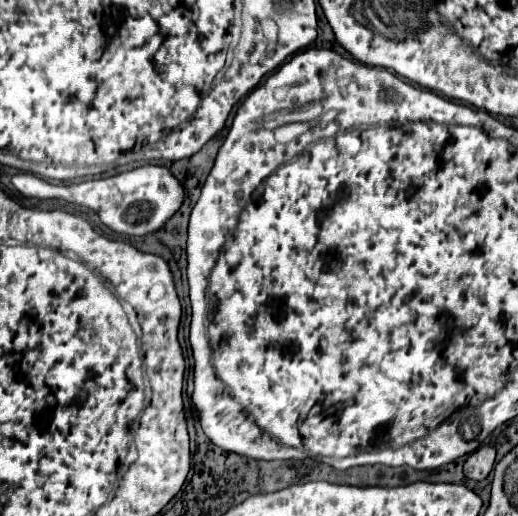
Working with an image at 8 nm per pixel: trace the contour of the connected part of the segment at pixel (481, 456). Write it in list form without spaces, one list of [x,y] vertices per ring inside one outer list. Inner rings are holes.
[[[481,446],[477,448],[467,460],[465,460],[465,476],[471,480],[485,480],[495,464],[495,448],[493,446]]]

